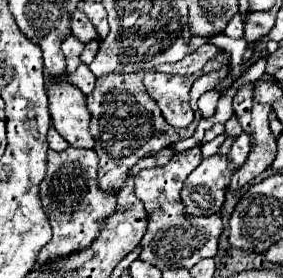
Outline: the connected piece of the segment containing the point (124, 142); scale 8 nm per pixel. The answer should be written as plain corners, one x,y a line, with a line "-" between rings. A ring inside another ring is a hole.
143,71
131,73
131,75
109,75
109,77
99,77
95,91
87,95
87,107
91,111
91,135
95,139
93,151
99,155
99,175
97,183
103,191
117,193
125,179
129,177
129,171
133,165
163,149
167,143
175,143
179,139
191,137
201,115
195,111
195,119
189,127
185,129
175,129
171,127
163,115
161,109
157,107
155,99
149,97
145,85
143,85

